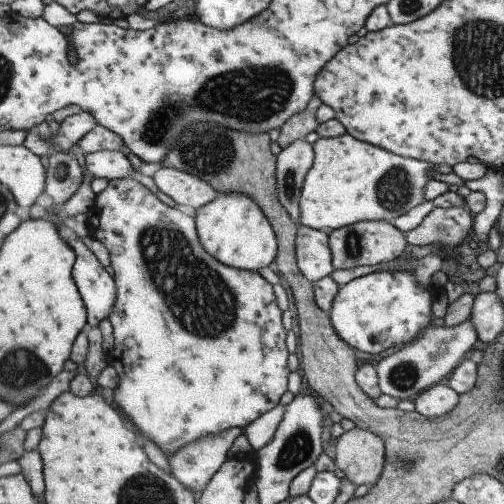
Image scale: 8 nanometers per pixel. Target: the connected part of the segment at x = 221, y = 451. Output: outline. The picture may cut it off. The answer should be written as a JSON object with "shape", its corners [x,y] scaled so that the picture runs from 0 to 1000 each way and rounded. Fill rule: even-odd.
{"shape":[[[468,847],[437,861],[415,861],[395,869],[357,889],[347,899],[333,905],[333,913],[347,942],[357,956],[365,958],[371,970],[387,978],[391,996],[405,984],[417,954],[437,937],[437,931],[450,919],[456,905],[456,889],[464,889],[464,877],[472,873],[476,861],[488,861],[488,851]]]}

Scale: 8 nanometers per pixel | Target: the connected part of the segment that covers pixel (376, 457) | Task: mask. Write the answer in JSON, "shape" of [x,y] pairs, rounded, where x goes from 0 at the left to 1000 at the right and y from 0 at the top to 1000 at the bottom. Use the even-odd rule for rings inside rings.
{"shape":[[[704,845],[671,867],[661,913],[706,964],[742,962],[760,935],[764,881],[746,859]]]}

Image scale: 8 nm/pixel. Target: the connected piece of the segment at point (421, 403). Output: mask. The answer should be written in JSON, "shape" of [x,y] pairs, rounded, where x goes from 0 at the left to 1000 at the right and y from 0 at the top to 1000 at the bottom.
{"shape":[[[881,758],[845,772],[819,798],[825,815],[863,831],[887,823],[911,800],[911,790],[913,784]]]}

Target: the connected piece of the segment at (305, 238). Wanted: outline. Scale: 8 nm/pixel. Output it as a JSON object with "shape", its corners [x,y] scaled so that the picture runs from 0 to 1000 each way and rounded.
{"shape":[[[603,444],[595,446],[589,500],[595,532],[621,562],[657,546],[667,534],[659,524],[653,466],[645,458]]]}

